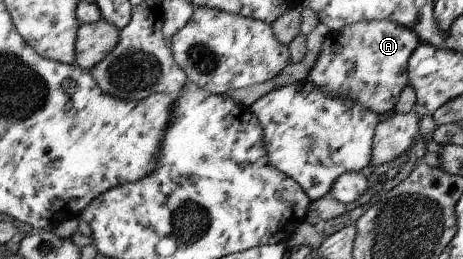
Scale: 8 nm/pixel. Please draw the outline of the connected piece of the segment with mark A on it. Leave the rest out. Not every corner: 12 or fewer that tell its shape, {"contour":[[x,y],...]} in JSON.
{"contour":[[390,19],[325,36],[306,82],[394,111],[421,43]]}

